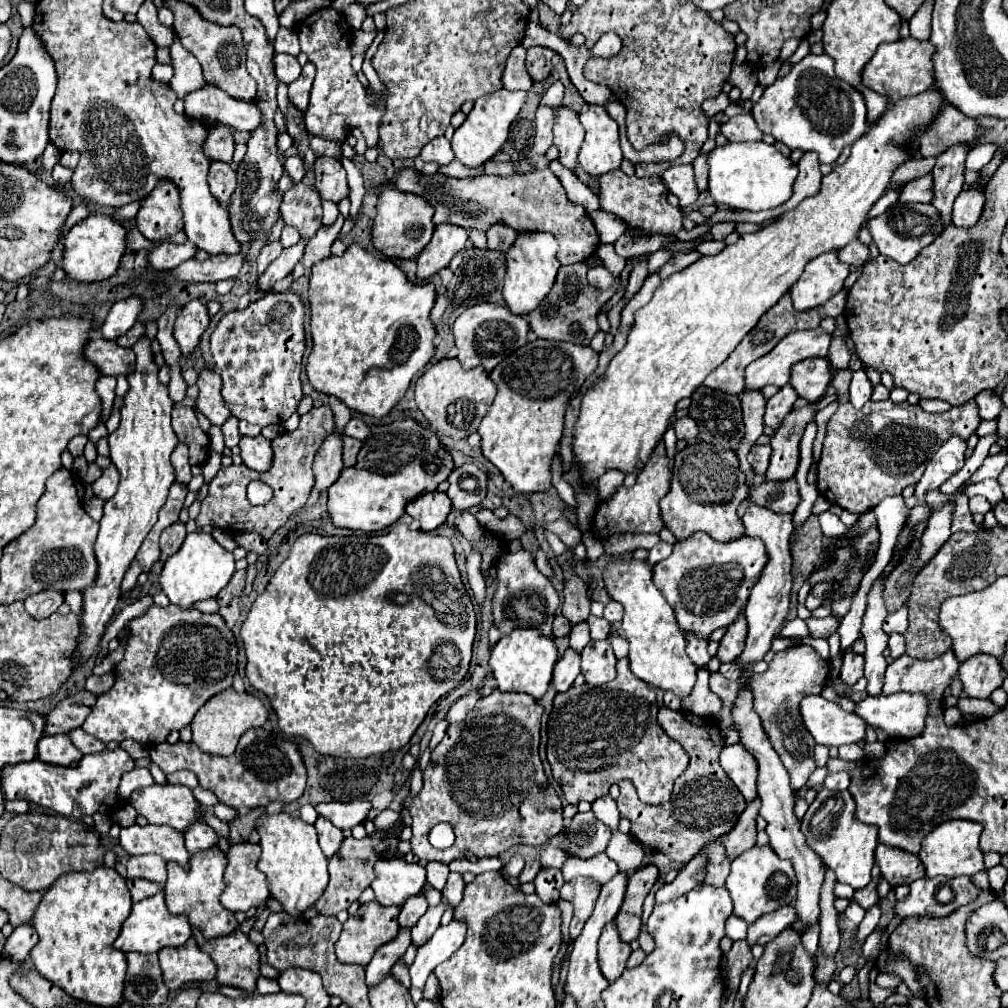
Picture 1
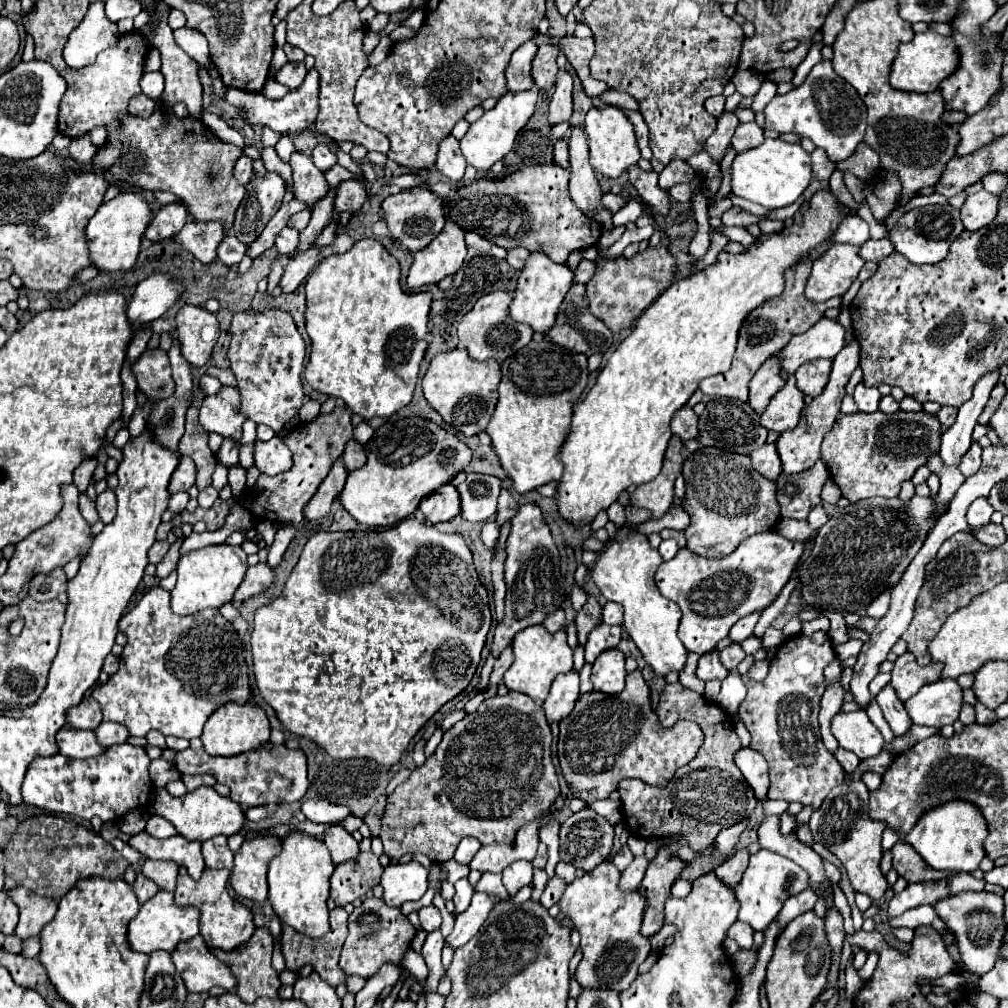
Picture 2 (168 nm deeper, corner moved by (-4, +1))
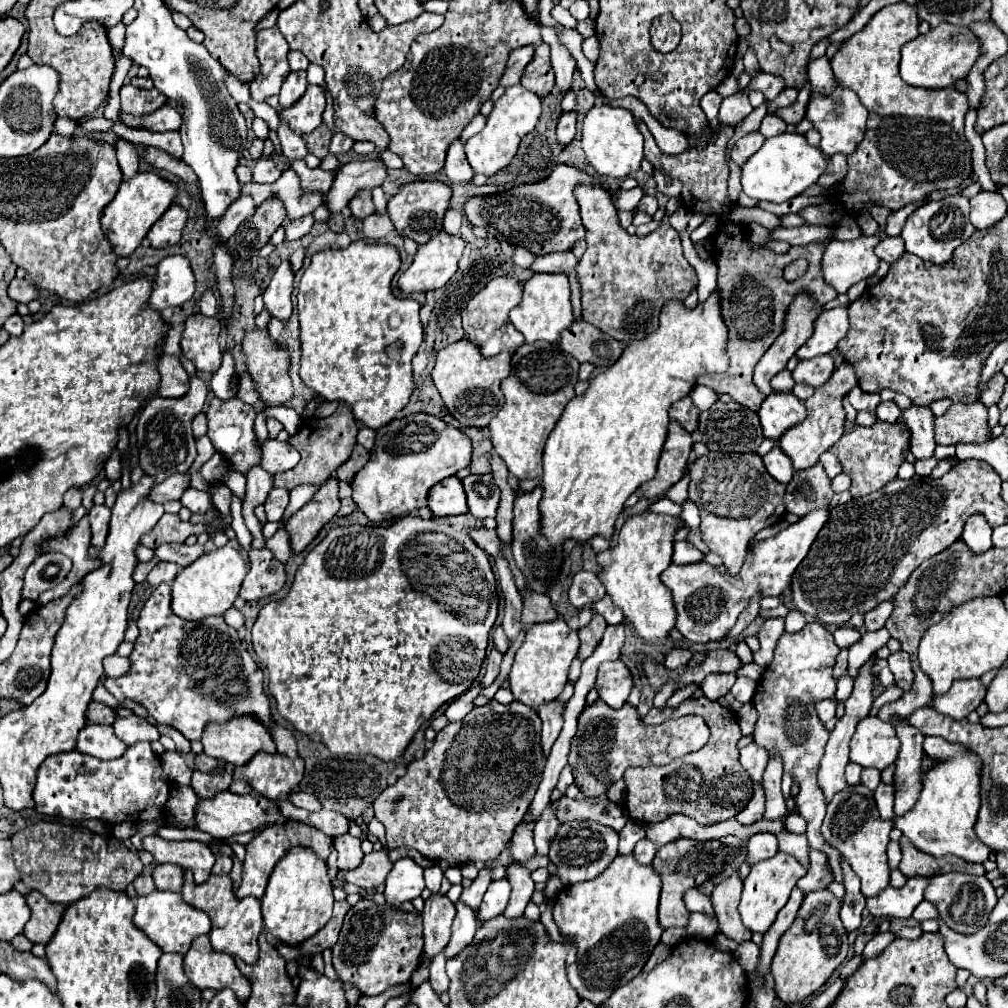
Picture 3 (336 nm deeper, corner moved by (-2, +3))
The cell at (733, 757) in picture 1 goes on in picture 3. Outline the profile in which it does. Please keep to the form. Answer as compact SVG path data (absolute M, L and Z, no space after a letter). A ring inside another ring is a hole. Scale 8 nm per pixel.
M751 743L741 749L739 759L741 759L741 765L745 767L745 771L749 771L753 783L759 785L761 775L765 771L765 763L769 763L769 753L763 747L757 747L757 743Z

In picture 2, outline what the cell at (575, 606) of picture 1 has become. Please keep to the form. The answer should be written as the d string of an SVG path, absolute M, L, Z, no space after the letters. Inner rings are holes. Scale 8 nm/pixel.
M589 595L589 601L585 603L585 607L577 613L575 617L577 623L577 635L579 635L579 643L585 647L589 633L601 623L601 605L597 603L597 599L593 595Z

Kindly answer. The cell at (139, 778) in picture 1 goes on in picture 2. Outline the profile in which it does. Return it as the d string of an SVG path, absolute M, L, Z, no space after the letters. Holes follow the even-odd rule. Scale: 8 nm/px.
M153 759L149 773L151 773L151 781L155 783L155 787L165 787L169 781L181 779L181 773L175 769L175 765L165 759Z

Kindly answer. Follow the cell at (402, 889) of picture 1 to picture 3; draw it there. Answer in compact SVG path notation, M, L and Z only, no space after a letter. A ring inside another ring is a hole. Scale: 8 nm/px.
M409 857L399 859L385 879L385 899L395 907L399 907L403 901L413 901L423 889L423 869Z

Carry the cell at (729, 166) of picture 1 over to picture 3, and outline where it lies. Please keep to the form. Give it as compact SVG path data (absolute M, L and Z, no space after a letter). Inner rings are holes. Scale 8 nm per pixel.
M781 133L765 139L763 147L751 155L745 165L741 165L741 185L743 193L753 199L783 203L795 195L801 195L819 179L823 171L825 157L817 147L807 145L805 137L799 133Z

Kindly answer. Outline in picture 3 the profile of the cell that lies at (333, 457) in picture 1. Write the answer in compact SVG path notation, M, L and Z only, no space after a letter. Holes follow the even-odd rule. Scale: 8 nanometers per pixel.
M329 477L313 495L305 507L301 507L287 523L285 529L291 533L291 547L295 553L303 551L319 533L319 529L331 521L339 509L339 479Z

